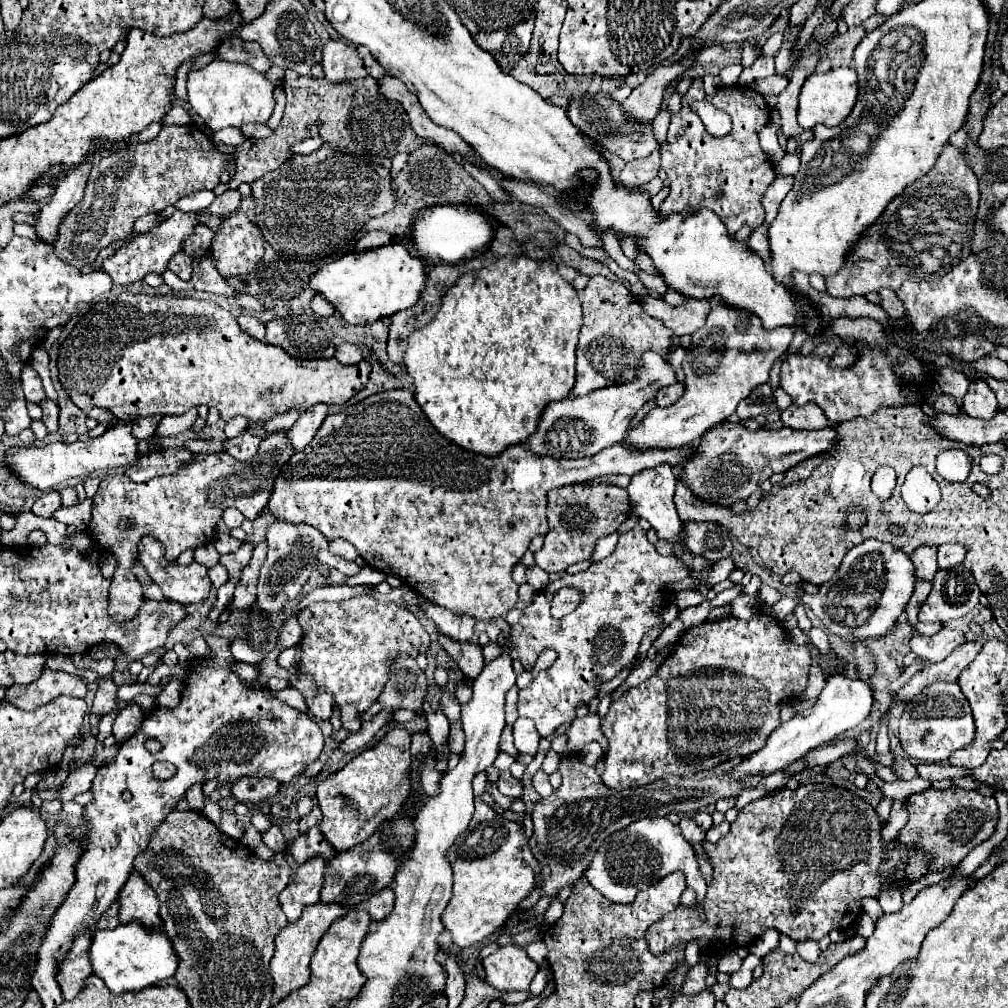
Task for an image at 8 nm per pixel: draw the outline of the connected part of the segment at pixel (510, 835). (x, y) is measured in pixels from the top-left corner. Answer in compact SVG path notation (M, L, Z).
M475 797L471 825L455 839L455 845L447 851L447 859L453 867L453 897L447 903L441 921L457 947L479 945L487 935L501 927L535 887L535 877L541 871L523 829L509 819L501 819L481 801L481 797Z

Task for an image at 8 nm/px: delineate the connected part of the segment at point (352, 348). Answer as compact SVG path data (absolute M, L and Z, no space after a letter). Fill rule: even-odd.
M341 343L337 345L337 351L335 351L335 359L343 365L355 365L363 359L361 355L361 349L357 345L351 345L351 343Z

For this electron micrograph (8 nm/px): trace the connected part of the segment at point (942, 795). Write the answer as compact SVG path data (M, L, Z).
M931 787L923 793L911 795L905 801L905 809L909 813L909 821L897 833L895 843L931 855L933 861L927 865L929 873L943 871L947 867L957 867L973 847L981 845L993 835L999 815L995 797L985 797L977 789L967 791L961 787L949 787L943 791Z

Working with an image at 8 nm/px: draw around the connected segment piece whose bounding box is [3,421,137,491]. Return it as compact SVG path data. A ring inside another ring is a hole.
M119 421L115 427L109 427L101 437L89 439L85 443L83 441L75 441L75 443L57 441L45 447L11 447L7 449L3 461L5 461L7 471L17 481L39 491L49 491L71 477L83 477L101 469L131 465L135 457L137 457L137 439L131 437L131 425Z

